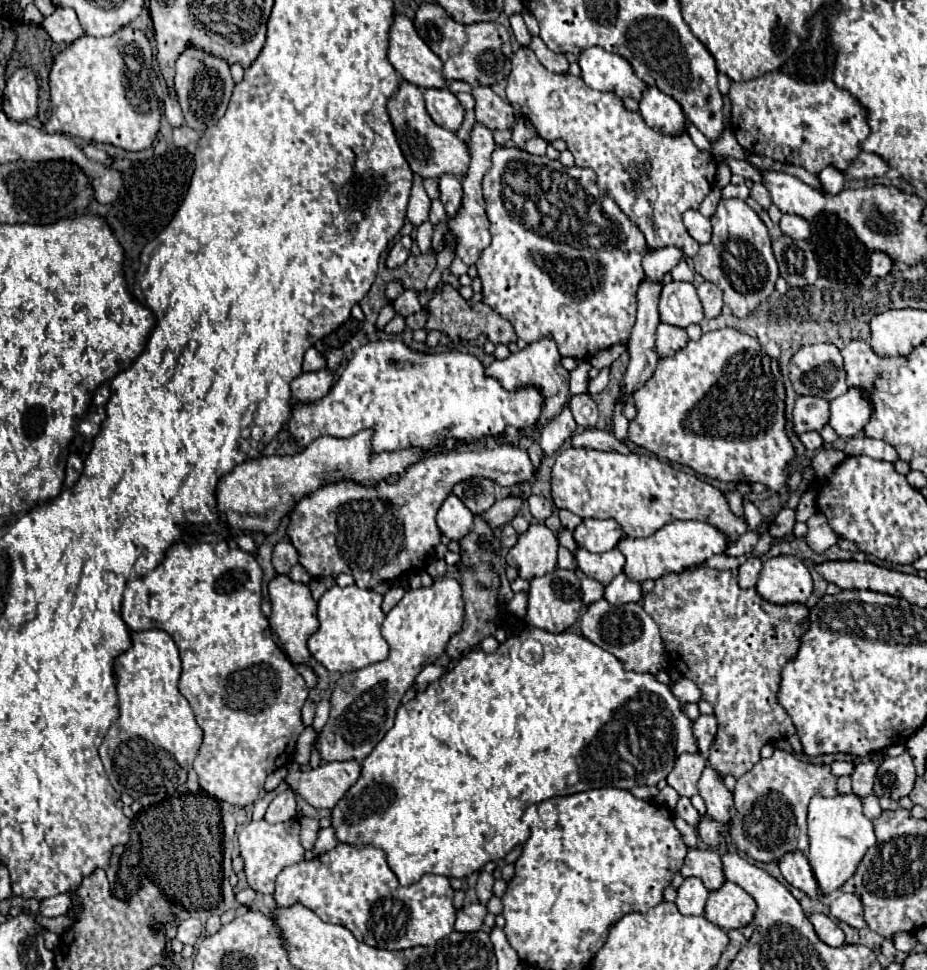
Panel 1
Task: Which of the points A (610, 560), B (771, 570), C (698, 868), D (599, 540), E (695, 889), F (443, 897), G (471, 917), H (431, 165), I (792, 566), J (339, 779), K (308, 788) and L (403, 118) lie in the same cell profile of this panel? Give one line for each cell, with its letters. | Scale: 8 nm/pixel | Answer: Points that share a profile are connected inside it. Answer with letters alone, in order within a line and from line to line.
A
B I
C
D
E
F
G
H L
J K

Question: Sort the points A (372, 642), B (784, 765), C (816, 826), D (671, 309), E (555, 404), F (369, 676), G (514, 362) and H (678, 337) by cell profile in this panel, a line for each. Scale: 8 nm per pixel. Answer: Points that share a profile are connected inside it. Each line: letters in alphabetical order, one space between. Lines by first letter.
A
B
C
D
E G
F
H

